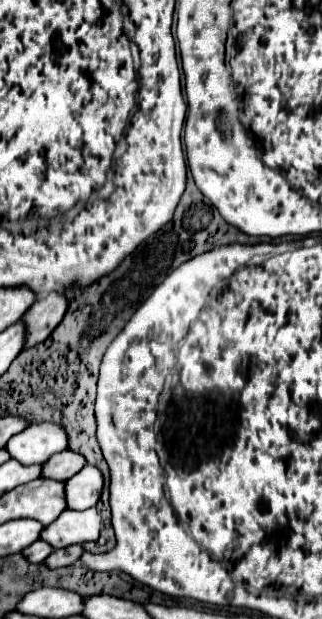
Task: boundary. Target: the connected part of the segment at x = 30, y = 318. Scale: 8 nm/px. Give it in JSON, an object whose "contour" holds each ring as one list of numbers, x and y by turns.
{"contour":[[49,293,37,299,21,317,21,323,25,325,23,349,31,349,39,345,39,341,45,341,51,335,51,331,59,325,65,311,67,299,59,293]]}

